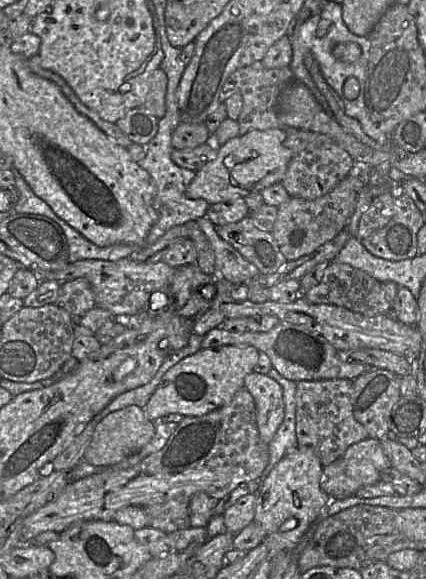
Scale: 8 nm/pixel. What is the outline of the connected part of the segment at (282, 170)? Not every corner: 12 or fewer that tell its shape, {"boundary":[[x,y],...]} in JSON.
{"boundary":[[286,130],[216,146],[187,187],[210,205],[284,179]]}

